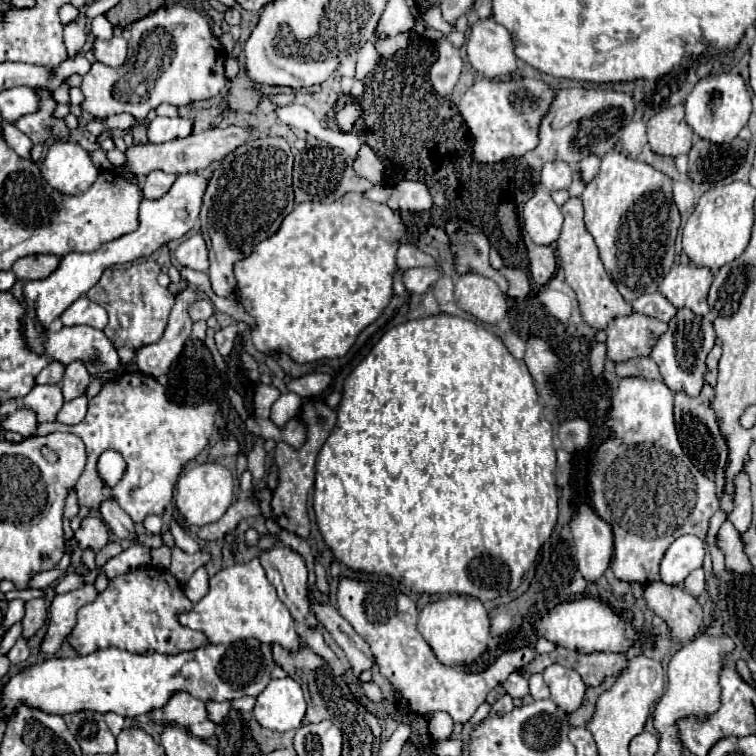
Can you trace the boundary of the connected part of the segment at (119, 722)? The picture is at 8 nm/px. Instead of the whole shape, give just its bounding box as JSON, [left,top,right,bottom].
[105,712,125,736]

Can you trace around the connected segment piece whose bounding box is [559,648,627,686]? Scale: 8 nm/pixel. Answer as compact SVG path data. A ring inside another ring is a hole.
M561 650L561 662L577 670L587 686L599 686L607 676L619 676L627 668L627 656L615 652L581 654L573 650Z

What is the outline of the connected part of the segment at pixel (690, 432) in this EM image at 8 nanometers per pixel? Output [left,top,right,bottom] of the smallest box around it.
[675,384,727,480]

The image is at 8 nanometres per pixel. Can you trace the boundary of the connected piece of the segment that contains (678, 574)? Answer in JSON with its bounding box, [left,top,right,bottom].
[661,536,707,584]

